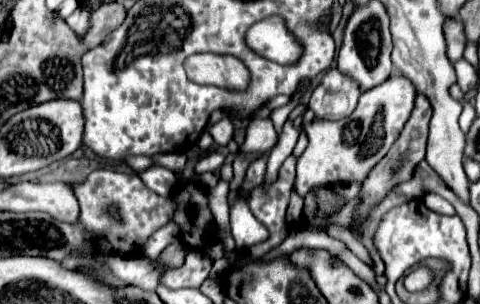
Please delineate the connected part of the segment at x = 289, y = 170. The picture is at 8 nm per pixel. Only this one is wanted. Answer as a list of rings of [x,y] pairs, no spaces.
[[[290,155],[286,163],[280,167],[280,177],[276,183],[268,187],[256,187],[248,195],[248,205],[252,213],[270,231],[270,237],[264,243],[254,245],[246,251],[248,257],[258,259],[286,239],[288,231],[286,231],[284,217],[286,217],[286,207],[288,207],[292,185],[294,185],[294,177],[296,177],[296,157]]]

